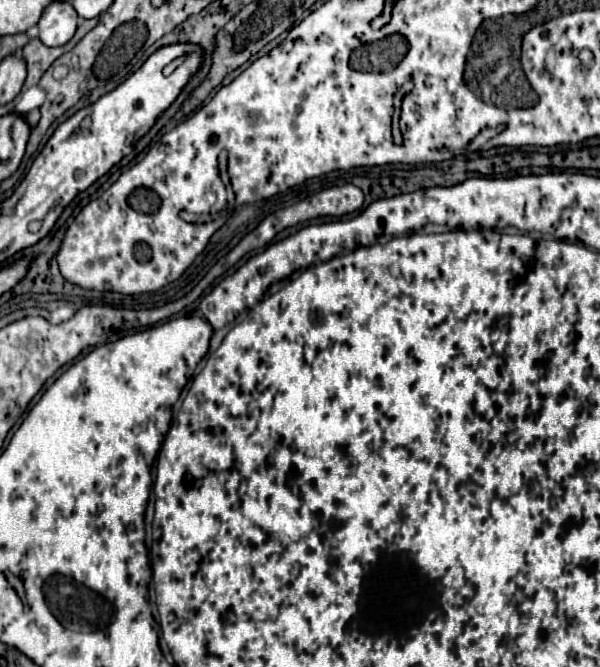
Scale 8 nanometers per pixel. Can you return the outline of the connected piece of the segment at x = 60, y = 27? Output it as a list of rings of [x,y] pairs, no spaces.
[[[68,1],[50,3],[38,21],[40,41],[50,47],[64,45],[72,39],[78,27],[78,13]]]

